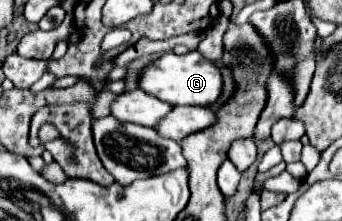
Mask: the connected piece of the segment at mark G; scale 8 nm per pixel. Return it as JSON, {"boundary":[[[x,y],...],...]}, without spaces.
{"boundary":[[[165,52],[161,58],[141,70],[139,88],[171,106],[207,106],[221,94],[221,72],[213,62],[197,52],[187,52],[183,56]]]}

